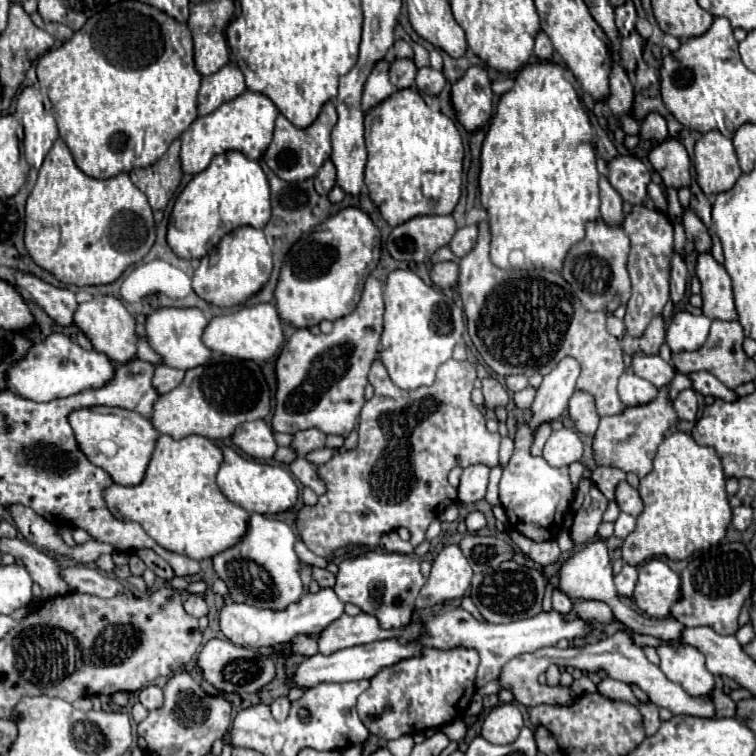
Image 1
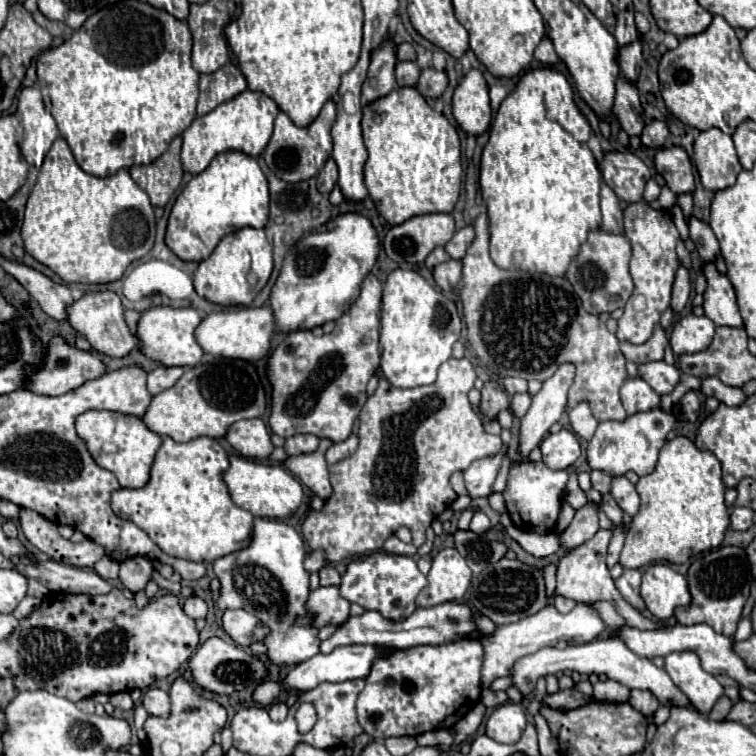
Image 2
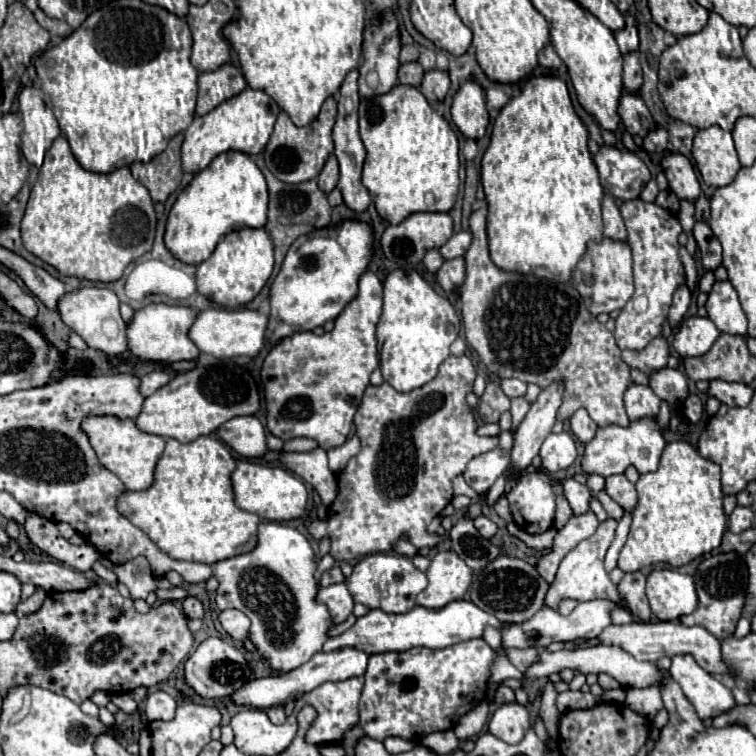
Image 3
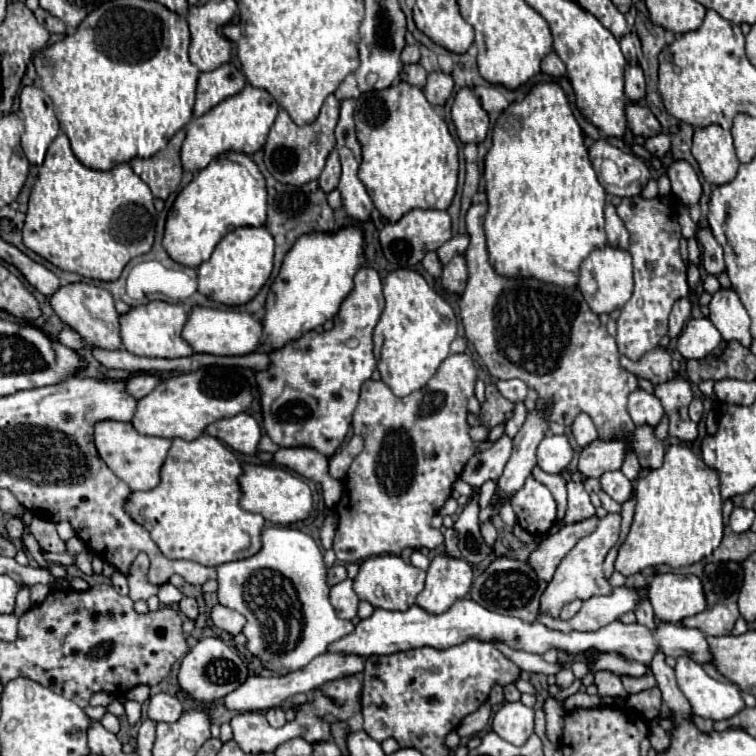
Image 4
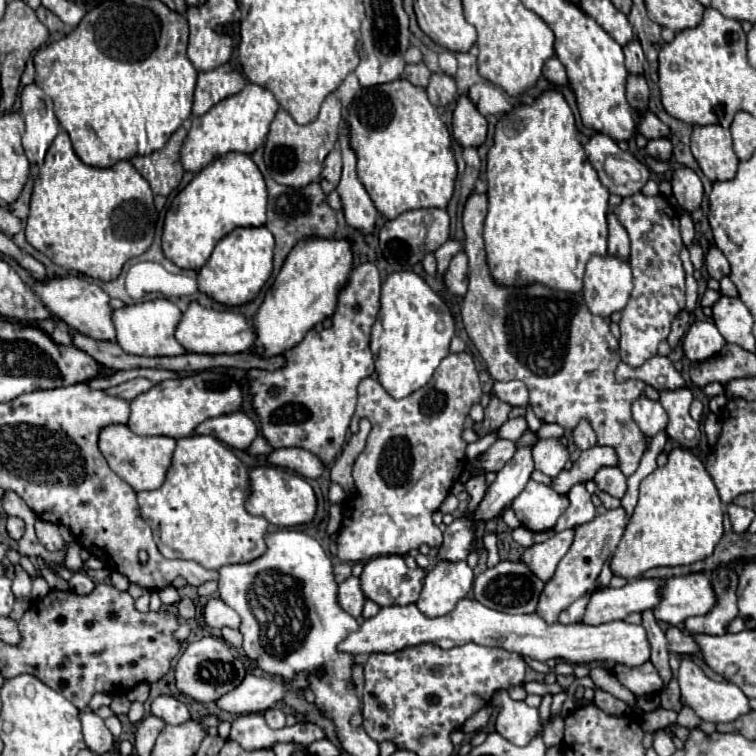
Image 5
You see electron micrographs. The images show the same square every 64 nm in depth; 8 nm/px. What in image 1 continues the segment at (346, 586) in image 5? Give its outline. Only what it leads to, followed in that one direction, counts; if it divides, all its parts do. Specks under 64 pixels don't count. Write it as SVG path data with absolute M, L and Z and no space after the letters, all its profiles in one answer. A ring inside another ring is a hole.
M320 588L316 594L304 594L300 602L288 606L286 610L258 610L246 604L224 604L220 612L220 628L228 640L244 648L260 648L274 646L280 642L288 642L296 634L318 634L330 622L338 620L344 614L344 604L338 600L332 588Z

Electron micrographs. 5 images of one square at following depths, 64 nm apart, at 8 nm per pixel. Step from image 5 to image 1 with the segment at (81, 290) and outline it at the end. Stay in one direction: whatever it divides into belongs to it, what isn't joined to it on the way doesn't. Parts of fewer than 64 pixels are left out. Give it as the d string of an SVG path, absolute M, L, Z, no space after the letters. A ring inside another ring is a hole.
M96 296L88 302L78 304L74 312L74 324L88 336L94 350L106 354L114 362L128 362L136 354L136 330L134 316L124 308L122 300L116 296Z

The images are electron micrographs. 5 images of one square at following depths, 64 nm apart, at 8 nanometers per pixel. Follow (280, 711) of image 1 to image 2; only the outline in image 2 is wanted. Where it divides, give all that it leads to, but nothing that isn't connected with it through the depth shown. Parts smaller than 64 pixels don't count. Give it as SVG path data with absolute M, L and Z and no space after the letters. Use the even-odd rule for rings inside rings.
M276 702L276 704L272 704L268 708L268 714L270 714L270 718L274 722L282 722L286 718L286 714L288 714L288 706L284 702Z

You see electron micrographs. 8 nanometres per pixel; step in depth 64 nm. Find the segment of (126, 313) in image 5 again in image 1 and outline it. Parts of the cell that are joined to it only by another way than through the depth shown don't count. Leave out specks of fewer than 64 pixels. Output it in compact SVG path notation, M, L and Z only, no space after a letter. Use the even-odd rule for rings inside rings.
M160 308L146 318L146 340L170 368L190 370L210 358L210 350L202 344L202 332L208 318L198 308Z

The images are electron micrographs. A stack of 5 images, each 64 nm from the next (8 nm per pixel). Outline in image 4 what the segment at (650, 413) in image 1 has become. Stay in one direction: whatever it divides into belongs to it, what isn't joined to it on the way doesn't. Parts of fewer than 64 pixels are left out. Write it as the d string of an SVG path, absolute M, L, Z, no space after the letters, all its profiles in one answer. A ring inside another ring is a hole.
M640 426L634 430L634 434L626 436L632 444L632 448L638 452L640 466L648 468L660 468L664 462L664 444L654 436L654 428ZM594 440L580 452L578 472L586 478L598 478L608 470L620 470L624 462L624 440Z

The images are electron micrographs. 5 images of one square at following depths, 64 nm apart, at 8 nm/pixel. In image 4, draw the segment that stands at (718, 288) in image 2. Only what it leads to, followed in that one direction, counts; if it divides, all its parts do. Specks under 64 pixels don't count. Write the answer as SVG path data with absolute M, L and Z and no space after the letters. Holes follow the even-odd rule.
M718 290L710 302L710 320L726 342L736 340L750 348L750 316L734 290Z

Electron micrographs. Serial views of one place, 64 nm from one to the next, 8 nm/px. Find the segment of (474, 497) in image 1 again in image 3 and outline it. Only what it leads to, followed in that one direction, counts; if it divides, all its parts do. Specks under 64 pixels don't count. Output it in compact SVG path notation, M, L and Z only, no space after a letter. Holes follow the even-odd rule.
M502 432L500 442L494 450L480 454L468 462L462 474L468 486L472 486L478 494L488 490L506 472L510 462L510 450L512 450L512 434Z

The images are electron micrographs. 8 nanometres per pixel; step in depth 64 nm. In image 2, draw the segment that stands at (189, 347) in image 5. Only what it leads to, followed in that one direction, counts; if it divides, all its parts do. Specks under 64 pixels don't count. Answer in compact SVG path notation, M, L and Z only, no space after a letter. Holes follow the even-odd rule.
M238 308L212 312L198 324L194 330L198 344L206 354L222 356L222 358L244 358L244 360L260 360L268 356L270 342L274 336L274 314L270 308Z

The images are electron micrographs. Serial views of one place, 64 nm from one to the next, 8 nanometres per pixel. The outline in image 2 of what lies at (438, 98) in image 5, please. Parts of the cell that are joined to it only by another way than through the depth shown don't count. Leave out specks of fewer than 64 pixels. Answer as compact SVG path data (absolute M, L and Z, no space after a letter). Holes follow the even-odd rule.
M426 68L426 70L422 70L416 88L424 98L440 98L442 92L446 90L446 86L448 86L448 76L444 72Z

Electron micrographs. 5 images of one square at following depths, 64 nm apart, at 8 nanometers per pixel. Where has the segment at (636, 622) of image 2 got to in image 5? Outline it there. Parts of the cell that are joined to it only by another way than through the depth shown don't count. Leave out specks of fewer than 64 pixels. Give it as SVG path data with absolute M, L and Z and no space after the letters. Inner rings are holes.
M614 508L614 510L608 510L604 514L596 514L590 522L584 522L584 524L578 524L576 526L576 534L574 534L574 542L570 546L570 550L566 552L566 556L560 560L554 576L546 582L544 590L542 590L542 598L538 602L538 610L536 614L548 622L548 624L554 624L560 616L562 610L566 610L576 598L584 596L586 592L594 590L596 586L596 578L604 566L606 560L610 560L610 556L614 554L622 534L624 534L624 528L626 528L626 512L620 508Z

